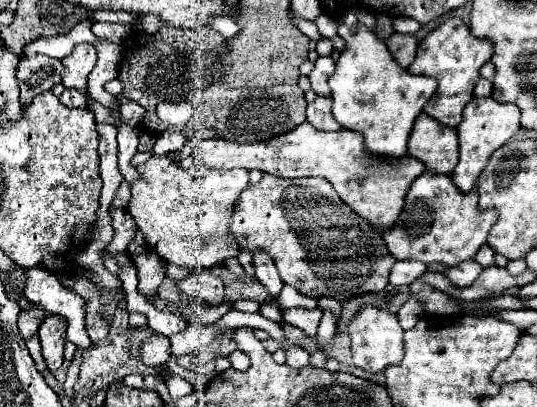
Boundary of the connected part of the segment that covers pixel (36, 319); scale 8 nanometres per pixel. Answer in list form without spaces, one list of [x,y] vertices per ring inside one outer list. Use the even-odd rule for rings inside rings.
[[[31,303],[31,307],[21,307],[21,313],[19,313],[19,331],[25,339],[29,339],[31,335],[37,333],[39,325],[43,323],[45,315],[51,315],[49,311],[45,311],[41,305],[37,303]]]

